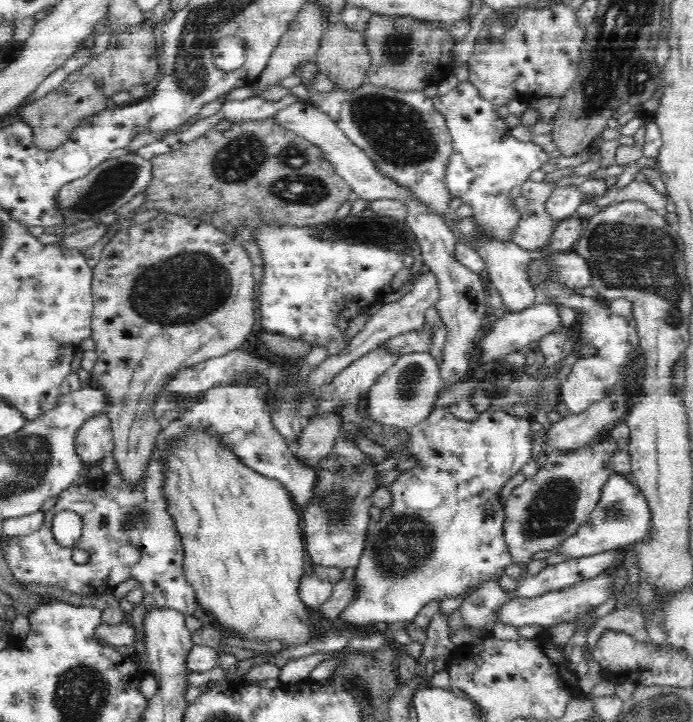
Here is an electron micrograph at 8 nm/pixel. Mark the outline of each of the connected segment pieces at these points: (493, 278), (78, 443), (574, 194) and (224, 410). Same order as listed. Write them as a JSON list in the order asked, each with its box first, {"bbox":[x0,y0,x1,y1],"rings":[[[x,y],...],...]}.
[{"bbox":[474,245,540,313],"rings":[[[478,245],[474,247],[478,252],[485,270],[485,281],[490,282],[498,289],[500,295],[503,297],[504,306],[510,309],[510,313],[520,312],[526,308],[530,308],[535,304],[535,300],[540,297],[536,291],[534,283],[531,281],[529,269],[533,263],[536,263],[540,255],[536,252],[527,252],[522,248],[514,245]]]},{"bbox":[74,414,113,471],"rings":[[[106,414],[91,418],[78,430],[74,448],[86,471],[100,466],[106,456],[113,451],[113,432]]]},{"bbox":[543,187,582,223],"rings":[[[577,187],[554,188],[543,202],[546,214],[556,223],[570,220],[576,216],[576,208],[581,204],[582,193]]]},{"bbox":[161,378,320,518],"rings":[[[248,378],[245,381],[232,381],[218,383],[205,390],[190,408],[182,413],[180,418],[174,420],[161,433],[173,435],[183,429],[186,423],[206,425],[212,429],[224,431],[225,440],[240,458],[256,472],[266,478],[280,482],[290,495],[296,510],[303,518],[303,514],[315,505],[316,492],[320,484],[320,472],[300,458],[284,435],[276,429],[275,418],[272,417],[272,406],[266,379]]]}]

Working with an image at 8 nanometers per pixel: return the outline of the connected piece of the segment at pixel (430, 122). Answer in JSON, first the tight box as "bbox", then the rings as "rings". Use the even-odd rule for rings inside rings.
{"bbox":[310,84,452,213],"rings":[[[366,84],[351,93],[314,92],[310,102],[328,113],[384,174],[415,190],[432,209],[442,213],[448,208],[450,200],[441,178],[452,150],[451,134],[446,117],[432,106],[430,98],[422,92],[401,93]]]}

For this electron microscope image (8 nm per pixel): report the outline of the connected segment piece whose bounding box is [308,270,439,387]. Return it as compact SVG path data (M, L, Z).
M425 270L410 294L404 296L397 303L384 305L371 317L364 328L352 338L348 350L344 350L343 354L338 354L336 357L327 358L320 366L312 370L311 376L308 377L310 379L310 387L323 387L329 384L332 378L342 372L342 370L345 370L350 364L353 364L356 360L374 350L384 341L394 338L394 336L400 336L400 334L423 334L424 328L427 326L424 316L426 316L428 308L435 306L436 302L439 302L438 280L430 271Z

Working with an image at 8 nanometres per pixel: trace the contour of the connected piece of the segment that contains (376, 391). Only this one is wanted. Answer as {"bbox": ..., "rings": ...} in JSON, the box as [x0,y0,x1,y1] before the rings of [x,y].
{"bbox":[368,351,443,428],"rings":[[[418,351],[418,352],[409,352],[404,353],[399,360],[392,366],[392,369],[389,369],[387,372],[384,372],[382,376],[380,376],[379,381],[370,388],[368,392],[368,415],[370,415],[370,418],[372,420],[376,420],[377,422],[380,422],[381,424],[388,424],[392,426],[397,426],[400,428],[407,428],[412,427],[419,422],[422,422],[429,414],[430,414],[430,405],[432,404],[432,401],[436,398],[436,393],[438,392],[438,389],[443,386],[442,377],[440,375],[440,371],[438,370],[438,366],[436,361],[434,360],[434,357],[430,355],[429,352],[426,351]]]}

